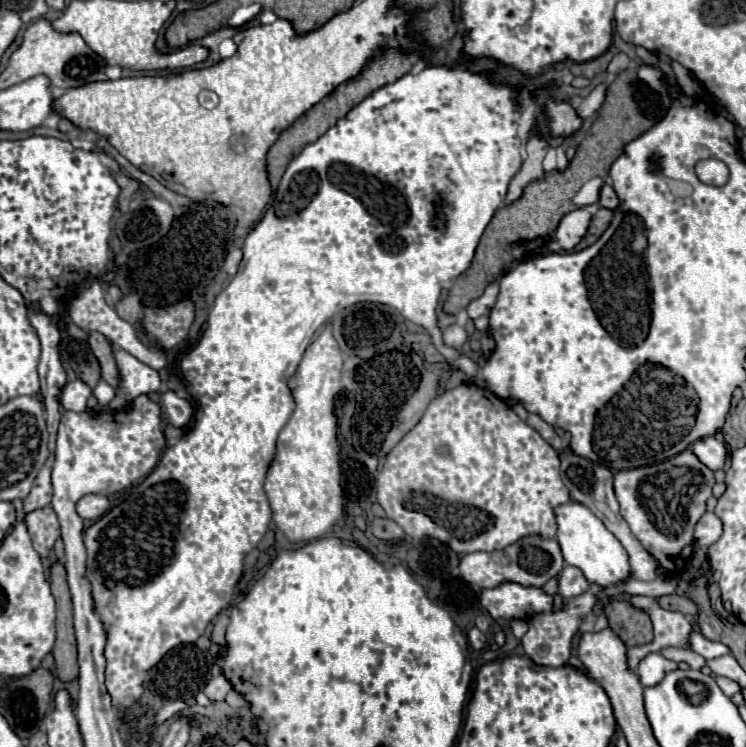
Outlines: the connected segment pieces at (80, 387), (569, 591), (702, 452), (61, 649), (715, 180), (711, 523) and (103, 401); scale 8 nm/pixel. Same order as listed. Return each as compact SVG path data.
M80 378L68 382L60 394L60 404L64 410L74 410L74 412L84 412L86 402L92 396L92 388L84 384Z
M564 566L560 574L558 594L562 594L564 598L572 598L572 596L580 596L582 592L586 592L586 588L588 588L588 580L584 578L582 570L576 566Z
M714 436L702 438L692 444L692 452L698 456L698 460L708 466L710 470L720 470L724 466L724 460L728 456L728 448L718 442Z
M54 562L50 566L50 588L56 602L56 644L54 644L56 670L60 680L70 682L78 678L78 662L76 662L76 638L72 626L72 600L62 562Z
M702 160L696 164L696 176L700 182L710 186L724 186L728 182L728 166L720 160Z
M706 512L700 520L698 526L694 530L694 542L700 548L706 548L710 544L714 544L718 538L722 536L722 522L714 512Z
M100 380L98 386L96 386L96 400L98 400L100 408L108 408L108 404L114 400L114 396L116 396L114 388L108 382Z

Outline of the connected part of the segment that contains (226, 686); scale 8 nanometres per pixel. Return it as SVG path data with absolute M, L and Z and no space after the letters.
M214 676L208 684L206 684L206 688L204 688L204 692L206 692L206 696L212 700L212 702L222 702L224 698L226 698L226 694L230 692L230 682L224 678L224 676Z

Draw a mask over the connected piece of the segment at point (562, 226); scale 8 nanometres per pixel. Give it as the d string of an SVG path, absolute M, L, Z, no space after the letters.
M578 208L568 212L556 226L552 240L560 244L562 250L572 250L588 232L590 226L590 210L588 208Z

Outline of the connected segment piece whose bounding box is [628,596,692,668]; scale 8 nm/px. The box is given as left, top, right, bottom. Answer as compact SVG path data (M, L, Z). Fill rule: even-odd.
M632 596L630 604L650 616L650 622L654 626L654 640L652 644L640 646L638 650L628 652L628 664L630 668L636 668L640 658L644 658L648 652L660 652L662 648L674 646L674 648L690 648L690 632L692 626L688 618L680 612L668 612L664 610L656 598L650 596Z

